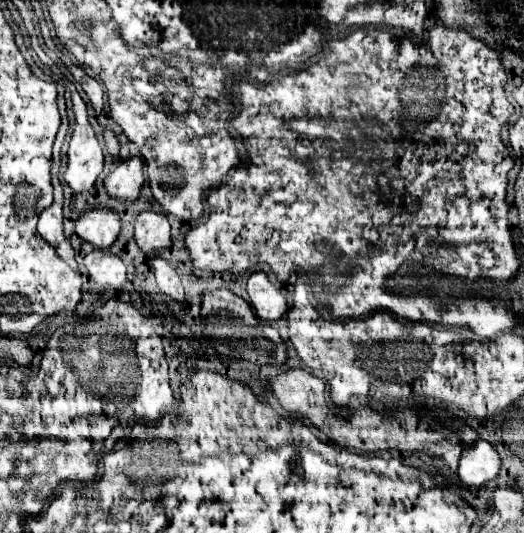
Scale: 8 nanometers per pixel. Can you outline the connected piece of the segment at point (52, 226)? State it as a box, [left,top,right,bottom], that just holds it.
[38,188,74,258]

